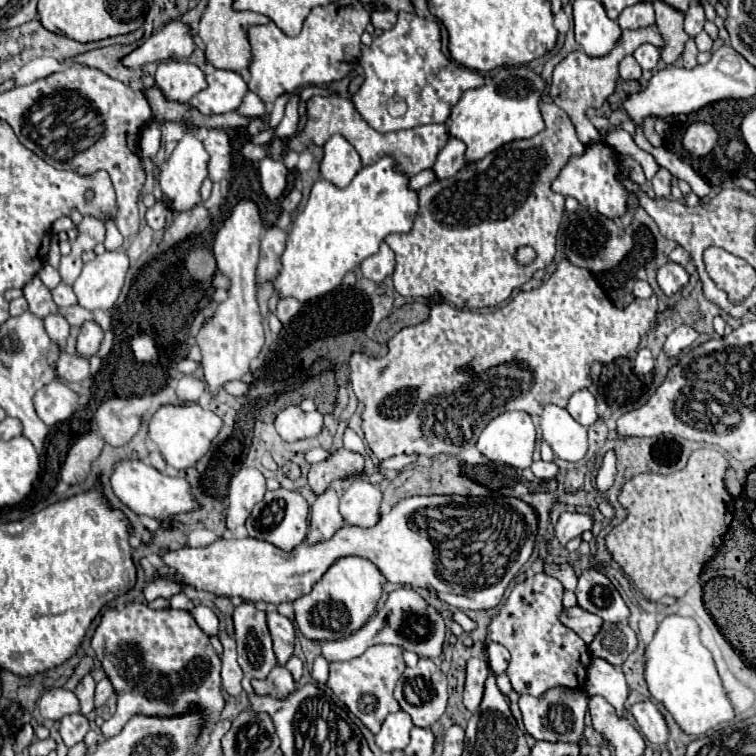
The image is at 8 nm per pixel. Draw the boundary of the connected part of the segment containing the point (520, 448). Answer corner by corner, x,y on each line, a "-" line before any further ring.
505,411
489,421
477,441
479,451
493,463
525,469
531,465
535,425
525,411

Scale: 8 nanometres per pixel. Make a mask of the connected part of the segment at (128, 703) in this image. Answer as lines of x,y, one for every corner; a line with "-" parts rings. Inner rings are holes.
139,603
125,605
125,609
121,611
107,609
101,617
99,627
95,629
91,647
95,649
95,655
101,661
117,693
117,711
101,727
105,737
117,735
133,715
177,717
177,715
189,713
191,709
199,709
199,713
203,715
203,731
209,731
211,719
217,717
221,709
225,707
221,675
219,675
221,659
217,657
209,637
199,629
199,625
189,615
189,611
179,611
179,609
153,611
147,605
139,605

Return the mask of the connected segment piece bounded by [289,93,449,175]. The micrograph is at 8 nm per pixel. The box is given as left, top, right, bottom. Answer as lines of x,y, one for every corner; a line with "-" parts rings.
327,95
327,97
313,97
307,101
307,127
303,133
295,135
289,139
289,149
293,151
303,151
307,145
323,145
327,143
335,133
341,133
343,137
353,143
361,155
363,165
371,165
383,155
389,155
397,161
397,167
405,171
407,175
417,175
419,171
429,169
439,151
445,147
449,141
449,133
445,125
419,125
413,129
403,129
403,131
393,131
389,133
379,133
375,129
369,129
367,121
361,117
361,113
355,109
349,97
343,95

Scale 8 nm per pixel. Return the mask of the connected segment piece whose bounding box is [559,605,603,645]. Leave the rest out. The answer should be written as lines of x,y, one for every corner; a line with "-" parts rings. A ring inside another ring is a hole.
579,605
575,607
563,607
561,615
559,615
559,621
575,631
587,645
591,643
591,639
595,639
595,635
599,633
599,627
603,625
603,619
599,619
599,615
593,615
585,609
581,609

